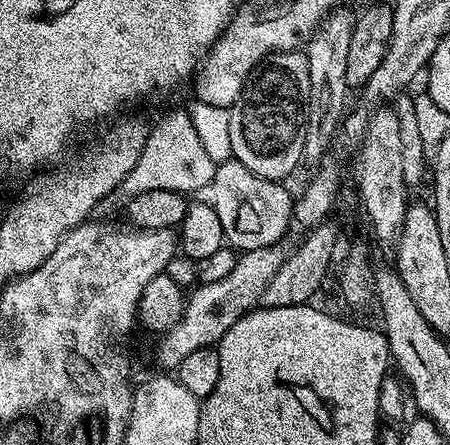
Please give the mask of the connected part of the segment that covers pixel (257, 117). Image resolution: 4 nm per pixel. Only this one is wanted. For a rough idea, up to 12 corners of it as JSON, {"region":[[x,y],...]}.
{"region":[[277,50],[230,107],[231,157],[283,182],[304,161],[309,60]]}

